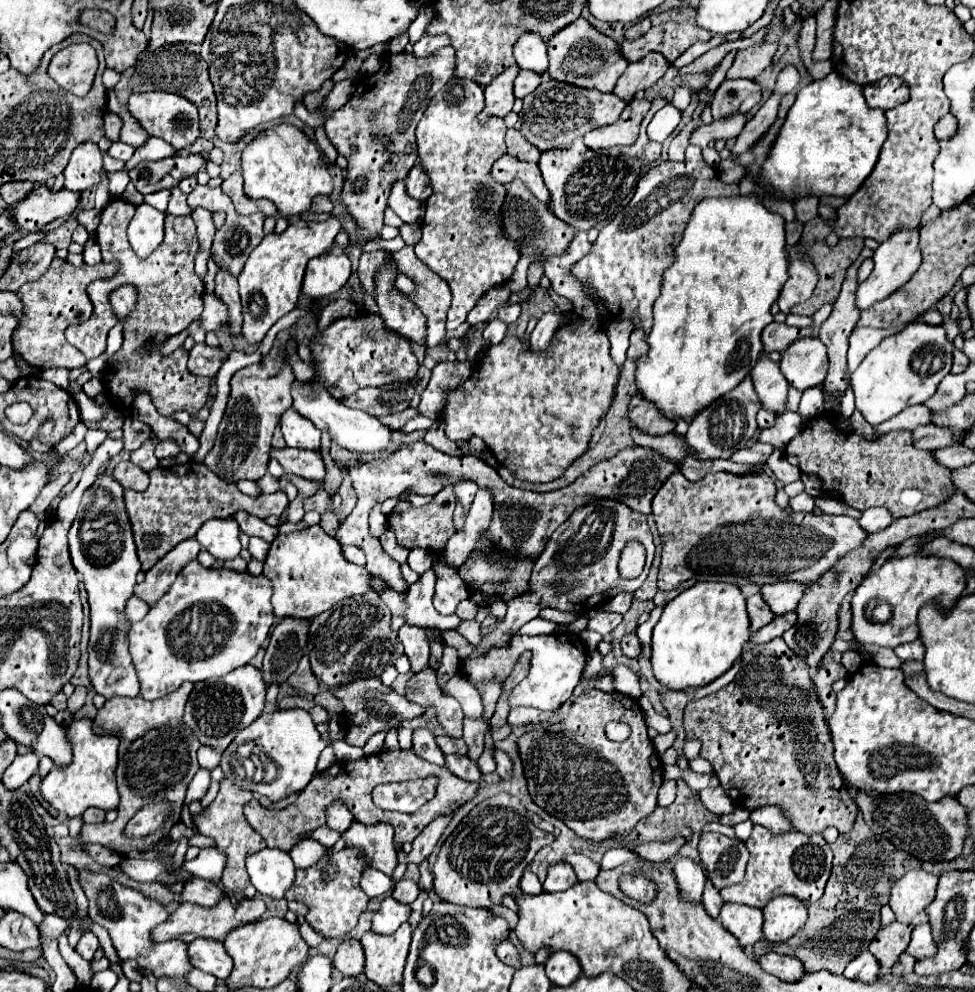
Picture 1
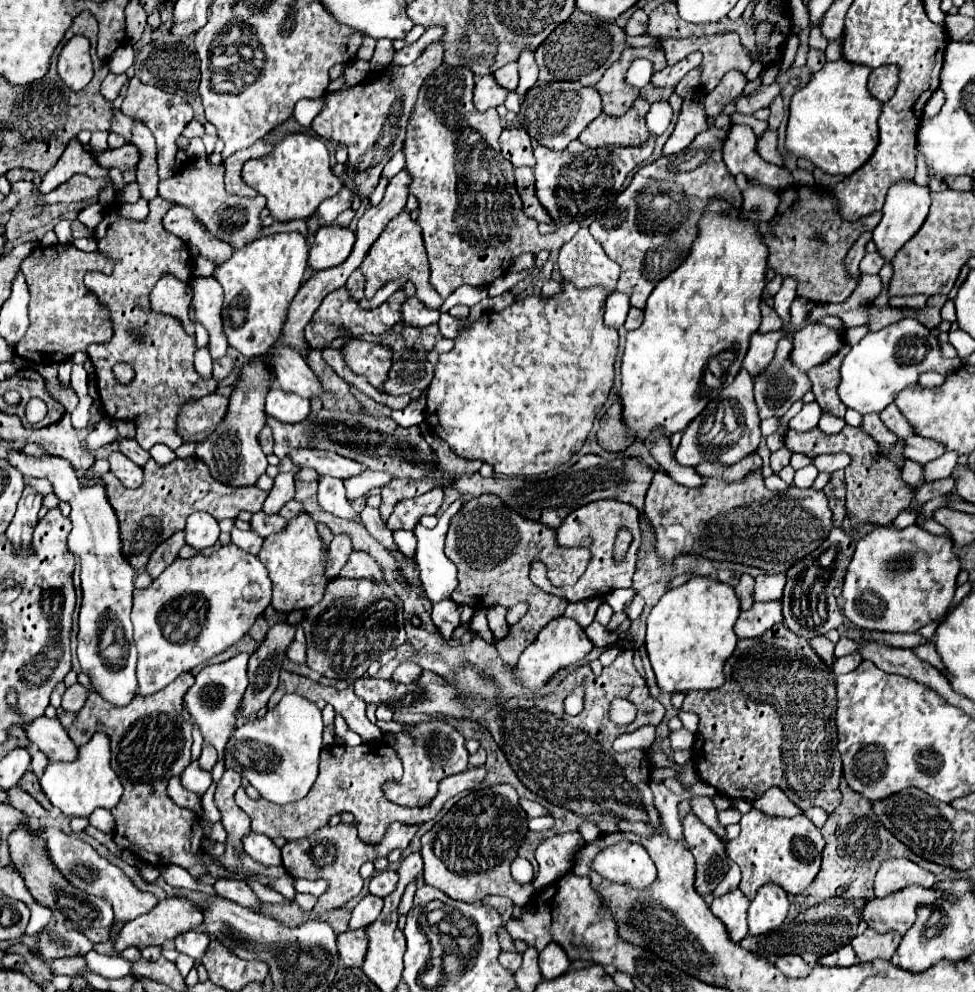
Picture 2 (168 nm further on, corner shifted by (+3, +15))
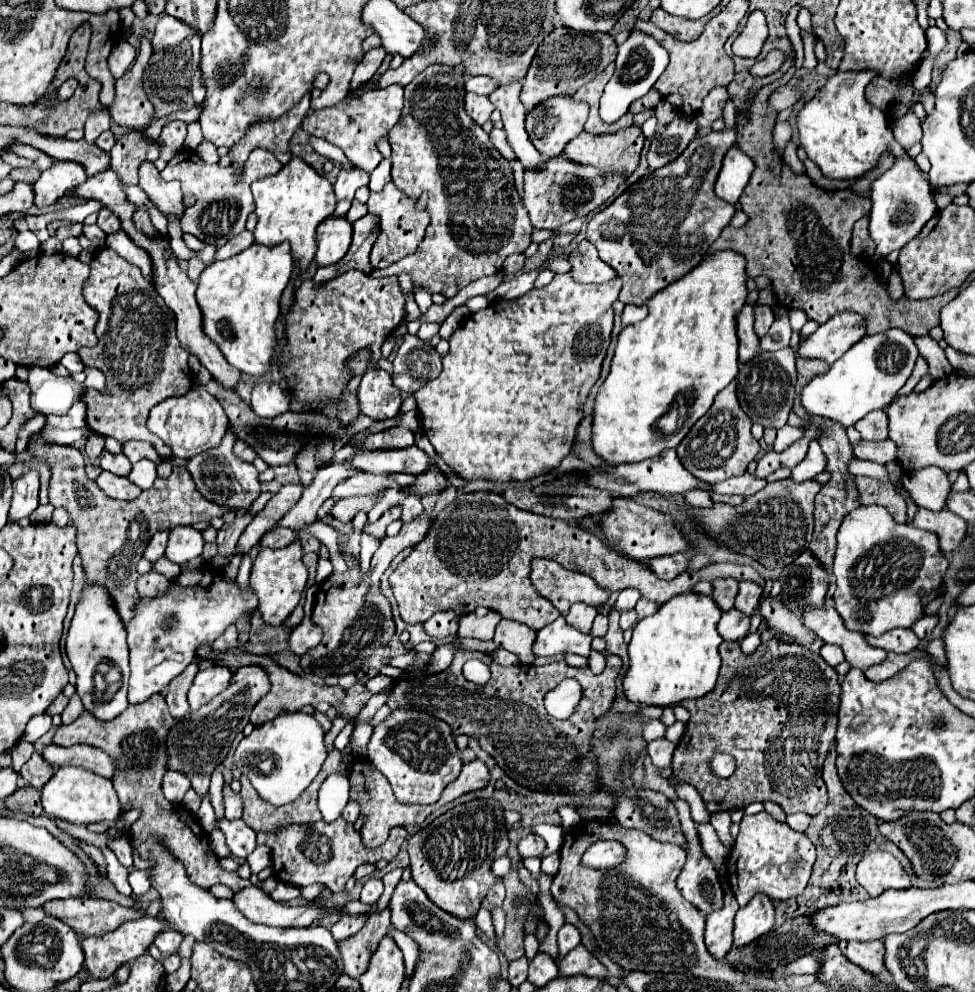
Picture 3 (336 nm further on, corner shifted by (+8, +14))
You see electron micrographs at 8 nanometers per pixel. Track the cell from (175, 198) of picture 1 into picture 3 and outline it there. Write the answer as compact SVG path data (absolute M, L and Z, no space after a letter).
M144 37L132 69L128 69L120 79L116 79L116 97L114 103L110 105L110 115L114 123L120 127L142 129L152 121L154 107L148 101L142 87L142 75L150 55L152 55L150 39Z

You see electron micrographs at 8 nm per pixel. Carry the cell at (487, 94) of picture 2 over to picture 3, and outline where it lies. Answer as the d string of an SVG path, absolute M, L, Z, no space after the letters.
M466 93L464 105L466 105L468 117L476 121L478 125L484 125L490 119L490 113L494 111L494 105L490 103L490 99L484 95L476 95L476 93Z

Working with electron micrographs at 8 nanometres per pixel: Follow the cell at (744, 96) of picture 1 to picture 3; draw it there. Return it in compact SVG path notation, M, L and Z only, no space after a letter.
M714 87L714 89L706 95L706 99L704 99L702 109L700 109L700 113L696 115L696 123L698 123L700 127L704 127L704 129L710 129L710 125L712 125L716 119L722 117L722 111L724 111L726 101L728 101L728 91L726 91L726 87Z

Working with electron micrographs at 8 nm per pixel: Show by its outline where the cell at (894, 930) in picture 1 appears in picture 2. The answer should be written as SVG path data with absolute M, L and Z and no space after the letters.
M867 928L863 934L859 934L851 940L851 944L855 948L855 954L861 962L873 962L877 958L891 960L891 956L895 954L899 942L901 942L899 932L877 934L871 928Z

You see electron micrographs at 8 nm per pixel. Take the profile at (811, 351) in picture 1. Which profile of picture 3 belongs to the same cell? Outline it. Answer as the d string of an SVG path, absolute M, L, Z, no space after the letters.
M836 313L824 325L816 329L806 341L800 343L798 355L808 359L822 359L834 363L840 359L854 343L866 335L866 321L856 313Z

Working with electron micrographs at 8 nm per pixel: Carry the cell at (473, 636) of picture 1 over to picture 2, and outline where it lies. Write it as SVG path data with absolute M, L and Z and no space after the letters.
M443 600L439 604L433 604L431 618L433 624L443 632L443 636L449 638L461 622L461 606L457 606L453 600Z

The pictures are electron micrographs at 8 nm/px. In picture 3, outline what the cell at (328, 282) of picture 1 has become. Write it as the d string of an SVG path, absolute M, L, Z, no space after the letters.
M328 217L318 225L316 241L318 241L316 251L318 265L338 263L350 247L352 225L344 217Z

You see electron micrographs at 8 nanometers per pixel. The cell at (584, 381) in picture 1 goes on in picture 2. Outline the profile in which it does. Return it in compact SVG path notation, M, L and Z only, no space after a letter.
M563 280L563 292L543 300L541 296L527 296L525 300L517 300L515 304L511 304L509 308L501 310L501 312L493 312L487 310L483 312L483 316L471 324L469 328L465 328L457 338L455 338L455 346L451 352L441 354L439 362L435 366L435 376L429 384L429 392L427 392L427 412L425 412L425 420L431 424L431 428L463 458L479 458L485 460L489 464L493 464L497 474L505 474L505 476L521 476L521 474L543 474L549 472L561 464L565 464L575 452L581 450L587 434L593 428L593 420L597 416L597 412L603 408L609 390L613 386L613 378L615 378L615 358L617 358L617 332L609 330L603 326L603 308L605 308L605 290L603 288L587 288L587 290L577 290L571 282Z

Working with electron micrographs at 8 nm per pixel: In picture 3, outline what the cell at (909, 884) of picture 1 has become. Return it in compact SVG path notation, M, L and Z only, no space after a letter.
M874 851L862 857L856 865L856 881L868 891L870 897L878 897L888 889L908 889L910 877L892 853Z

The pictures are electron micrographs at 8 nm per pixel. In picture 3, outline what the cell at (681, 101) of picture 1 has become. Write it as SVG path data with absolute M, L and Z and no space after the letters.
M662 99L654 109L654 117L658 119L658 127L666 127L676 117L676 109L668 101Z

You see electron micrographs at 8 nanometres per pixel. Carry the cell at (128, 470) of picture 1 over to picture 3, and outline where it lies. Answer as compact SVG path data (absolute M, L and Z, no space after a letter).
M102 471L100 477L96 479L96 485L112 499L118 499L118 501L132 501L140 495L142 489L138 489L136 485L132 485L126 477L114 477L112 473L106 473Z

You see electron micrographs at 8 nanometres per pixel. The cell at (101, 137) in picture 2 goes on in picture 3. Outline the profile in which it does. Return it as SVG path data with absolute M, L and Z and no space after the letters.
M102 109L102 111L96 111L92 113L92 117L88 117L86 125L84 125L84 139L88 143L94 143L96 137L100 133L104 133L106 129L110 129L110 115L108 115L108 109Z

